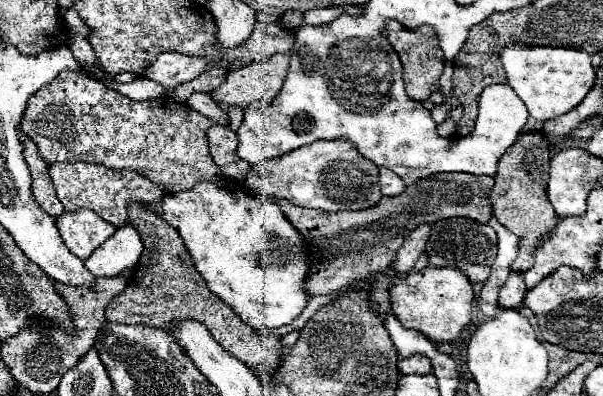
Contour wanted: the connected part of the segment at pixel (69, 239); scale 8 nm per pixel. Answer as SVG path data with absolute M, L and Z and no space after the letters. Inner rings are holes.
M91 210L65 212L55 222L65 246L81 260L89 258L91 252L115 232L115 226Z

